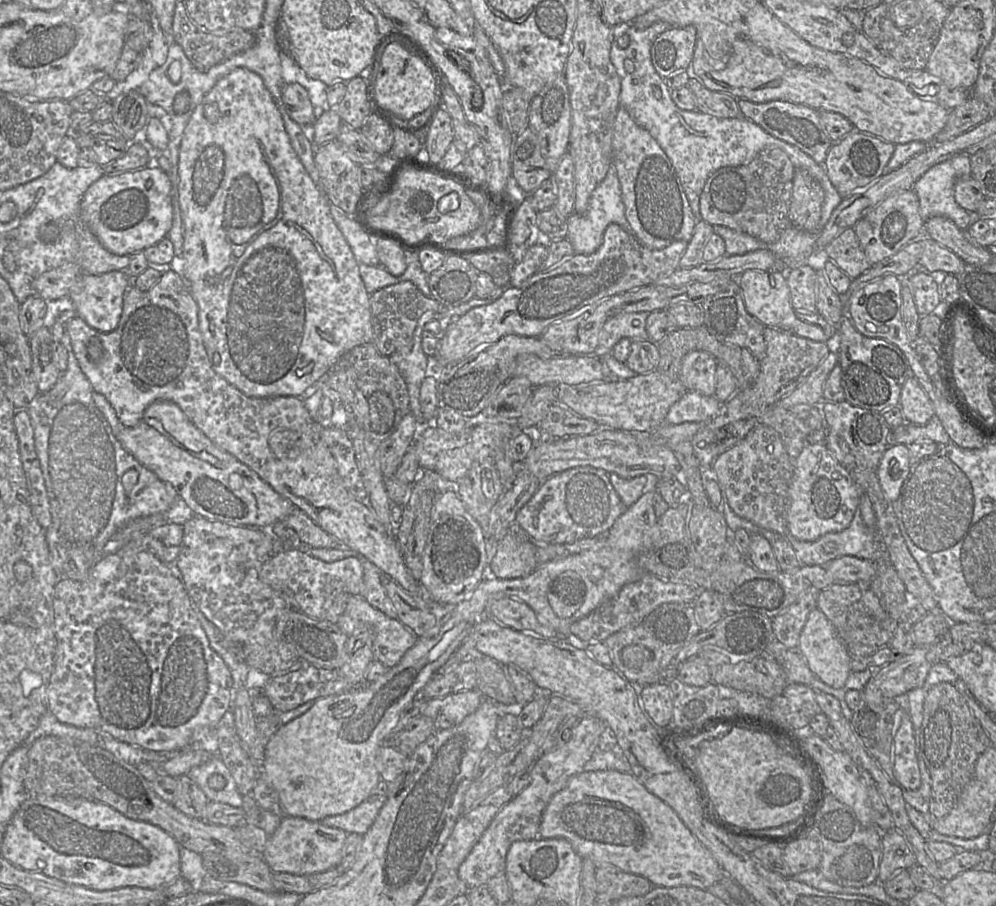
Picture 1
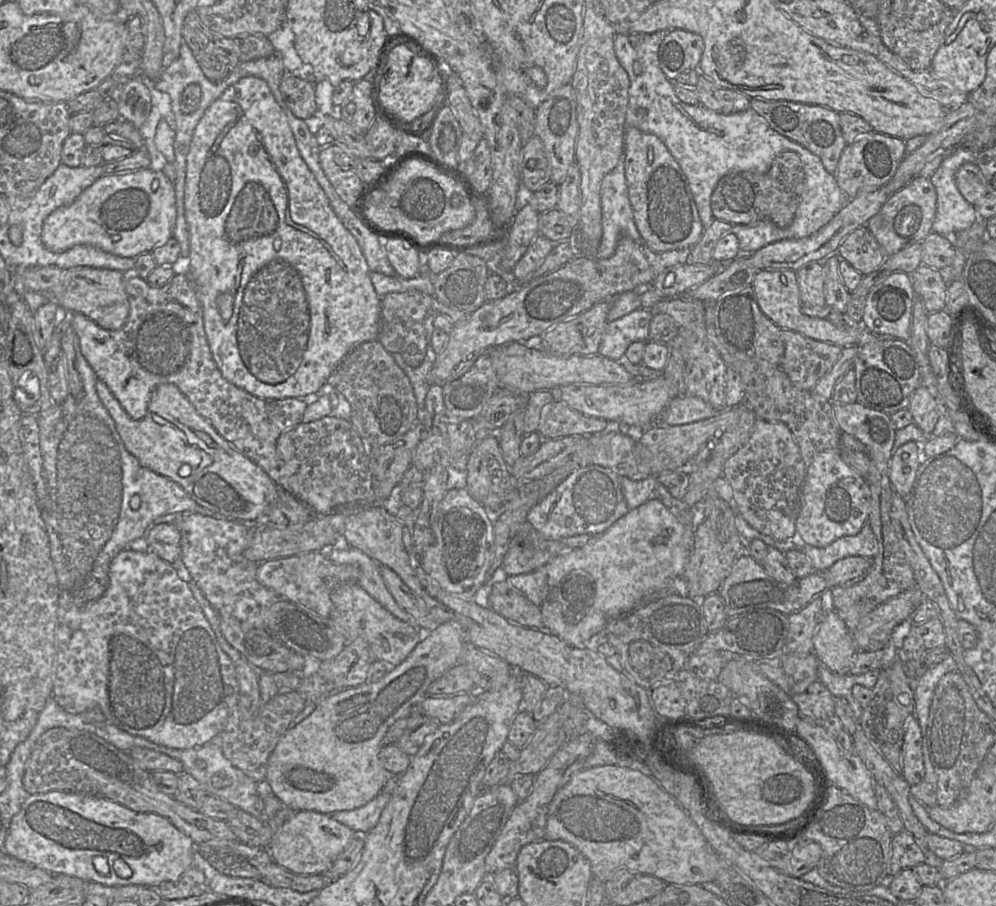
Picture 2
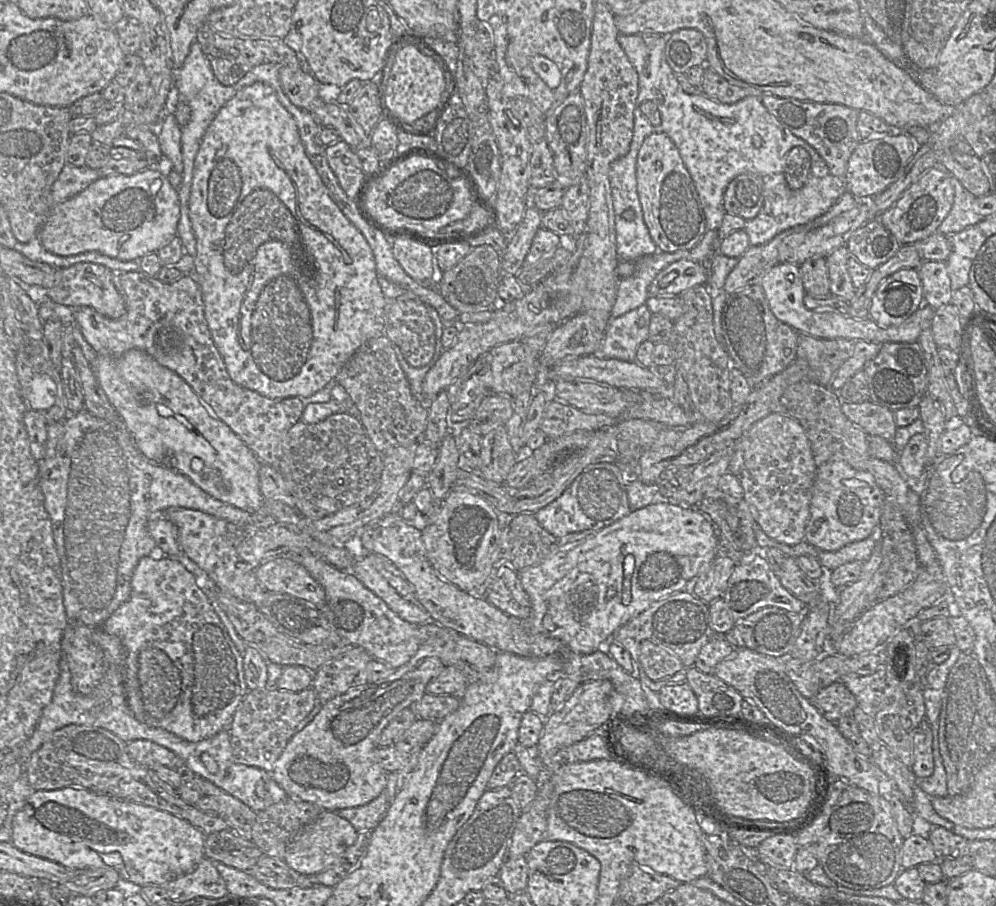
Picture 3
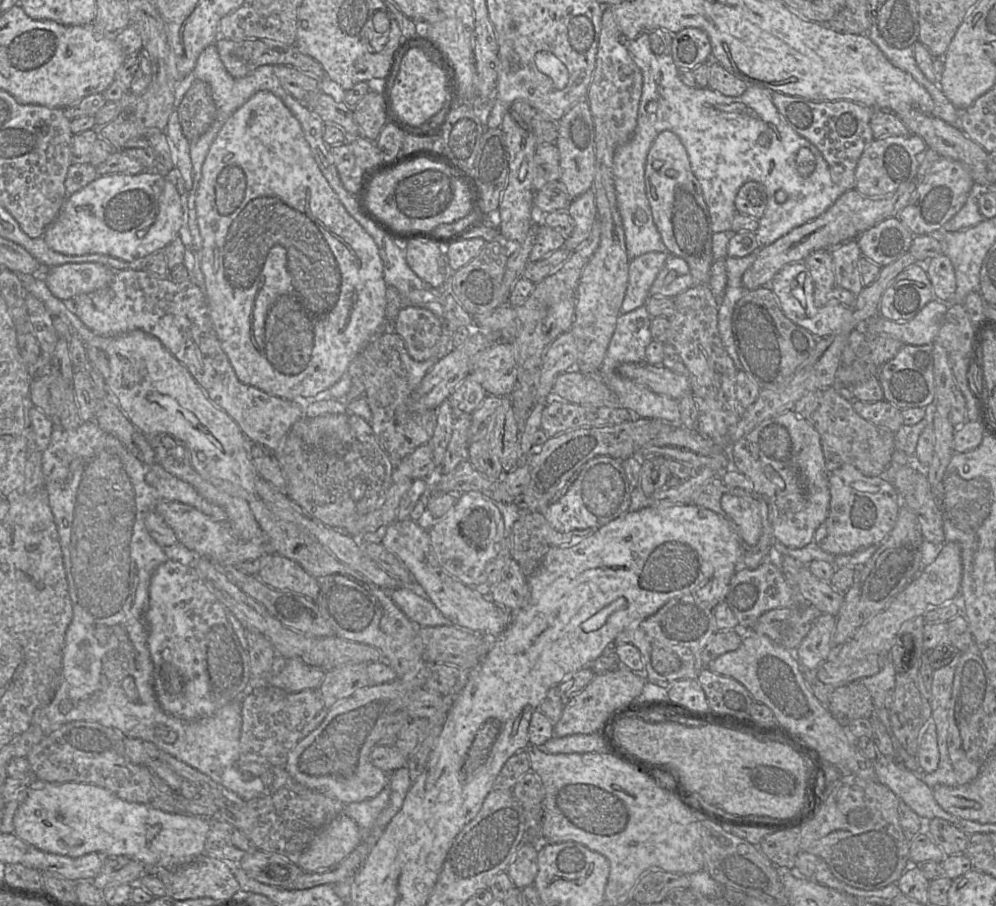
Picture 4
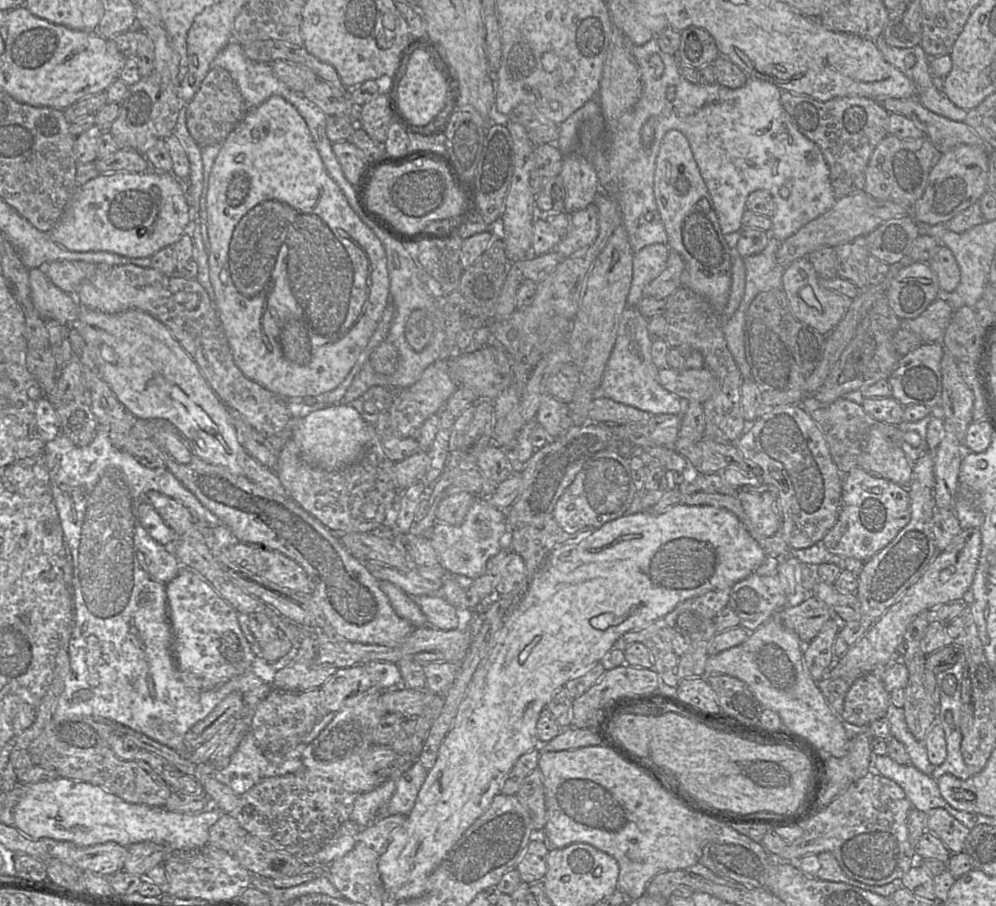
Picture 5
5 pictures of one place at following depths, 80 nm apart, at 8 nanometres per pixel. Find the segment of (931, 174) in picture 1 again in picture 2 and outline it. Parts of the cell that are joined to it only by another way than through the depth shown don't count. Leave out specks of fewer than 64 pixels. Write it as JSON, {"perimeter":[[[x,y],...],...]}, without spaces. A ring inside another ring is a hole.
{"perimeter":[[[956,149],[929,177],[937,195],[931,232],[952,235],[968,229],[977,220],[975,206],[964,199],[955,183],[955,173],[959,167],[974,163],[975,157],[975,152]]]}

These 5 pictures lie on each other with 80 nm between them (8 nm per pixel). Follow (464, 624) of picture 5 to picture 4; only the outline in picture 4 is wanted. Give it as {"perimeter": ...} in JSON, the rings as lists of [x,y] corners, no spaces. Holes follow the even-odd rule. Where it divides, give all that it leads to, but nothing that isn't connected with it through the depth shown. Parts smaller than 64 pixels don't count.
{"perimeter":[[[404,588],[385,589],[392,601],[417,627],[434,627],[450,624],[449,620],[424,595]]]}

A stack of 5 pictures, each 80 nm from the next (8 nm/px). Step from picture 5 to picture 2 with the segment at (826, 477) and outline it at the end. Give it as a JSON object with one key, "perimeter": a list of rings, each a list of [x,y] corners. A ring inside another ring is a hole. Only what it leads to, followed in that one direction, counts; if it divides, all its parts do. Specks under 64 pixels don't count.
{"perimeter":[[[757,419],[747,441],[726,460],[722,477],[733,489],[737,513],[760,533],[784,541],[796,538],[795,523],[807,466],[786,424]]]}

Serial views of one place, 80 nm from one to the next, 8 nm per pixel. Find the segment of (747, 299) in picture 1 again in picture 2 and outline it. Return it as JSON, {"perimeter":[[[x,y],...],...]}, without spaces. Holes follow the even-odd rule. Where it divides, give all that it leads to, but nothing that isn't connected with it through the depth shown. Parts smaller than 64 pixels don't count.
{"perimeter":[[[793,269],[759,270],[754,276],[751,286],[761,311],[781,329],[793,330],[806,337],[841,347],[862,346],[882,337],[869,331],[861,323],[837,326],[829,320],[804,314],[799,299],[795,270]]]}

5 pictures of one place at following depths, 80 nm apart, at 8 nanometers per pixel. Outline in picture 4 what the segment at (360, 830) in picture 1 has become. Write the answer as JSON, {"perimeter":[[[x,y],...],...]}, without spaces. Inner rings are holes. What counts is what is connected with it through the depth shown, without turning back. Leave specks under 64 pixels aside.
{"perimeter":[[[407,765],[390,774],[390,784],[373,798],[347,804],[344,812],[363,831],[371,830],[375,823],[380,829],[388,825],[401,809],[412,785]]]}

